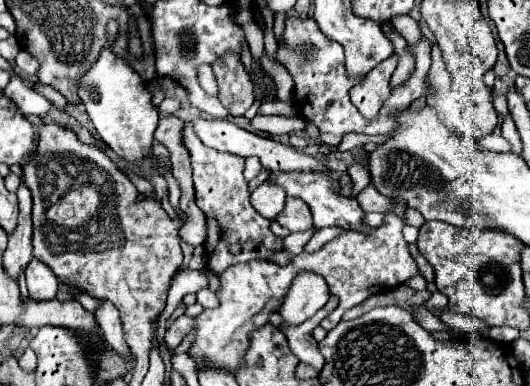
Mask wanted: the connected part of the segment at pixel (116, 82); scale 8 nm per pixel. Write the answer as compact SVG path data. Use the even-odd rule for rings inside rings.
M109 47L101 53L97 63L83 75L79 97L99 133L99 137L127 163L141 163L153 155L153 133L157 129L159 113L151 103L141 77Z

